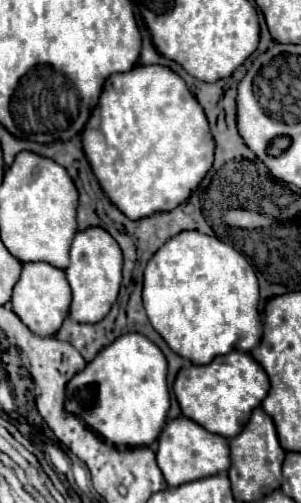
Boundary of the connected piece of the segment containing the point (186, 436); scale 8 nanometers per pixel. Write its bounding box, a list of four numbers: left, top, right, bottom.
[157,416,231,486]

